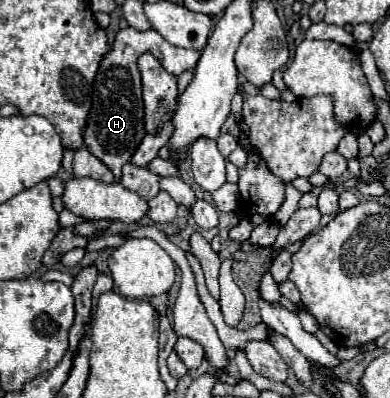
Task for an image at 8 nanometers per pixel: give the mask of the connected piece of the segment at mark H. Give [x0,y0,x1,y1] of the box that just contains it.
[85,28,199,180]

